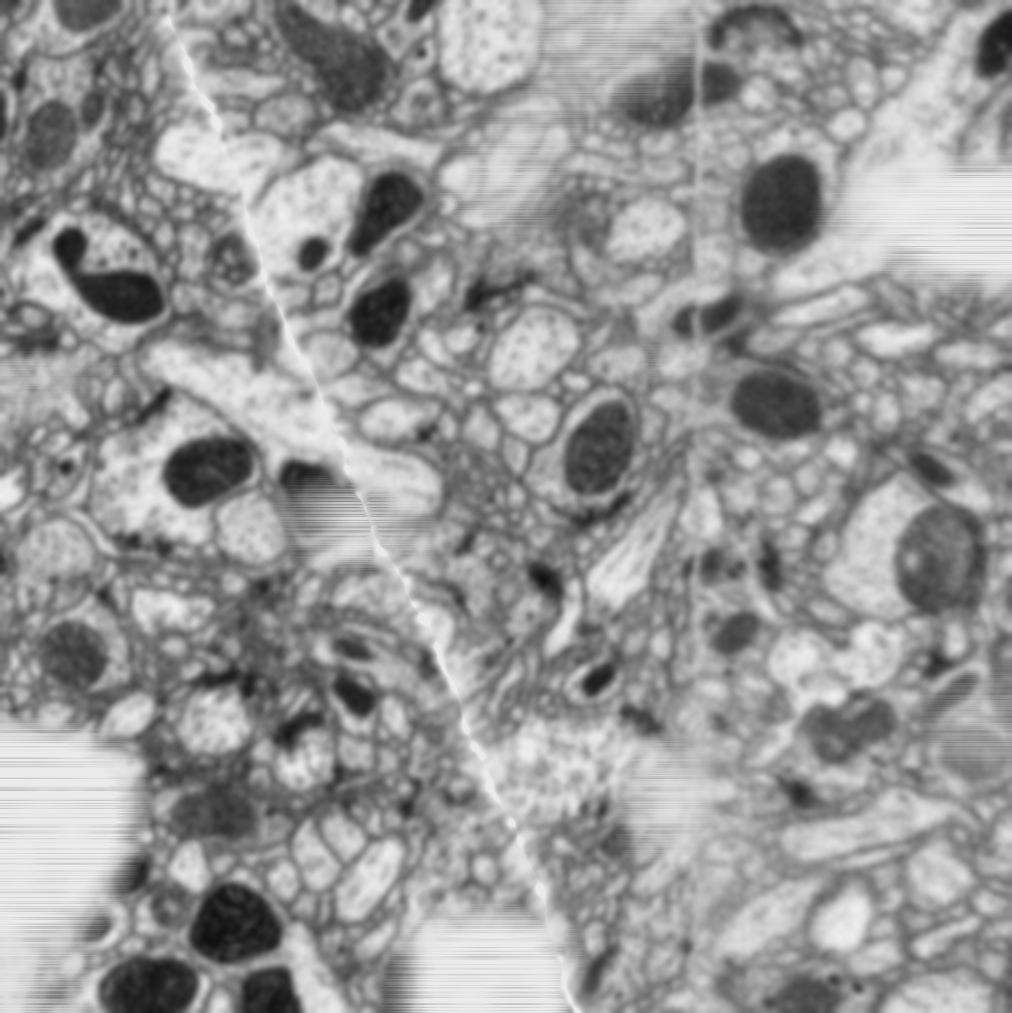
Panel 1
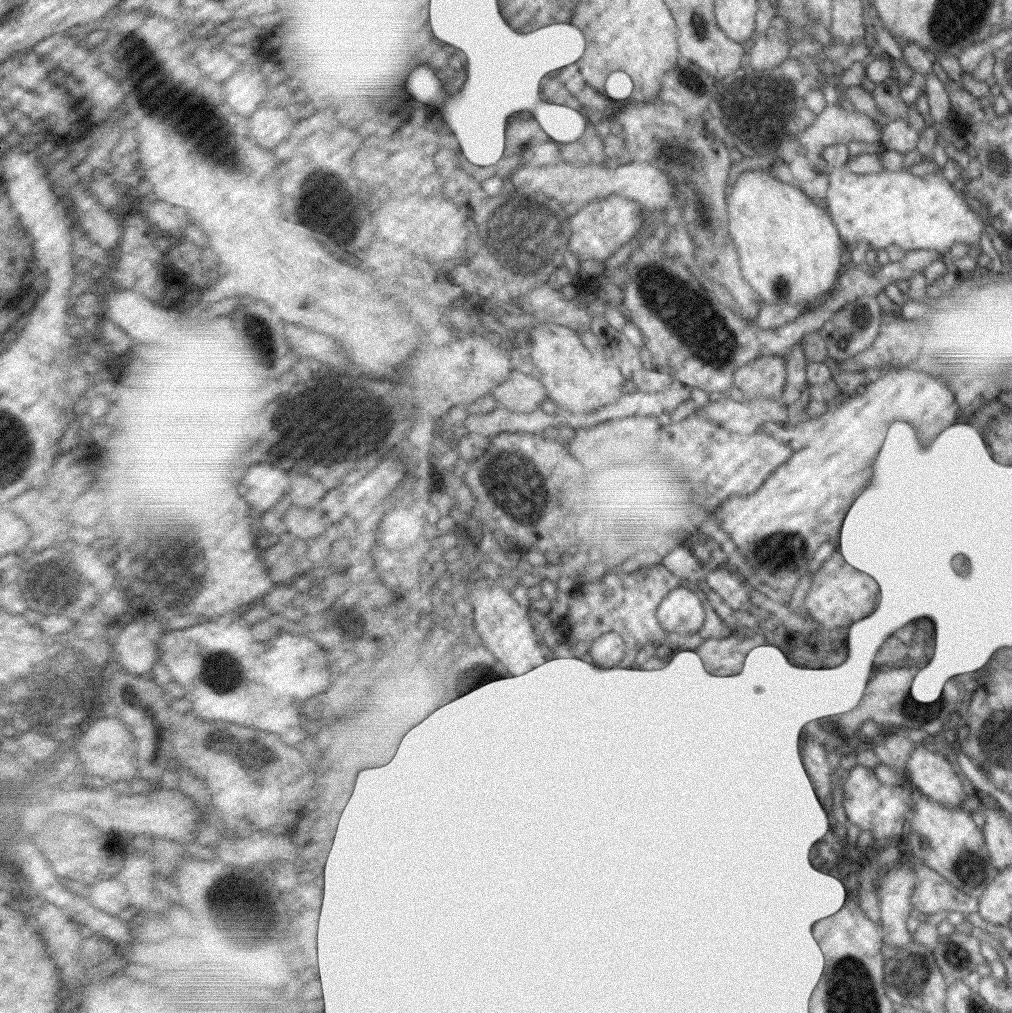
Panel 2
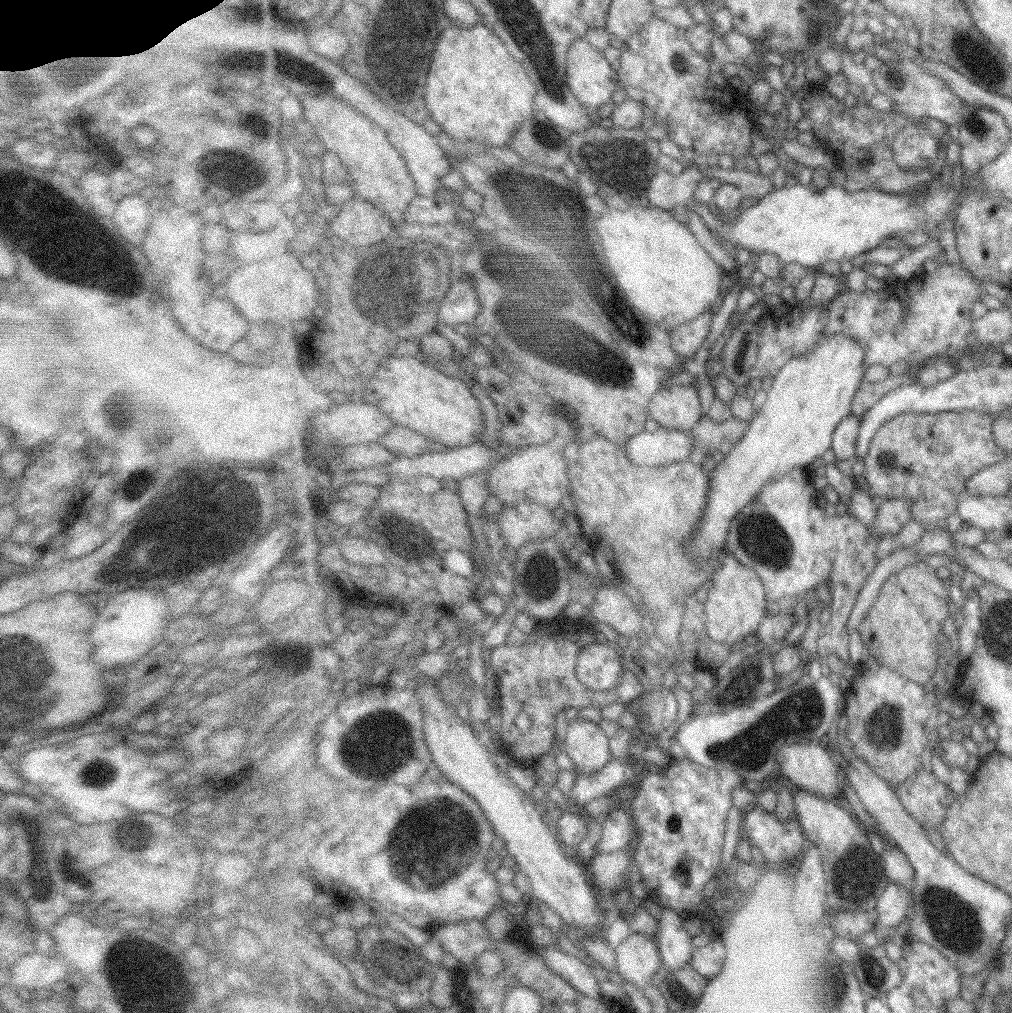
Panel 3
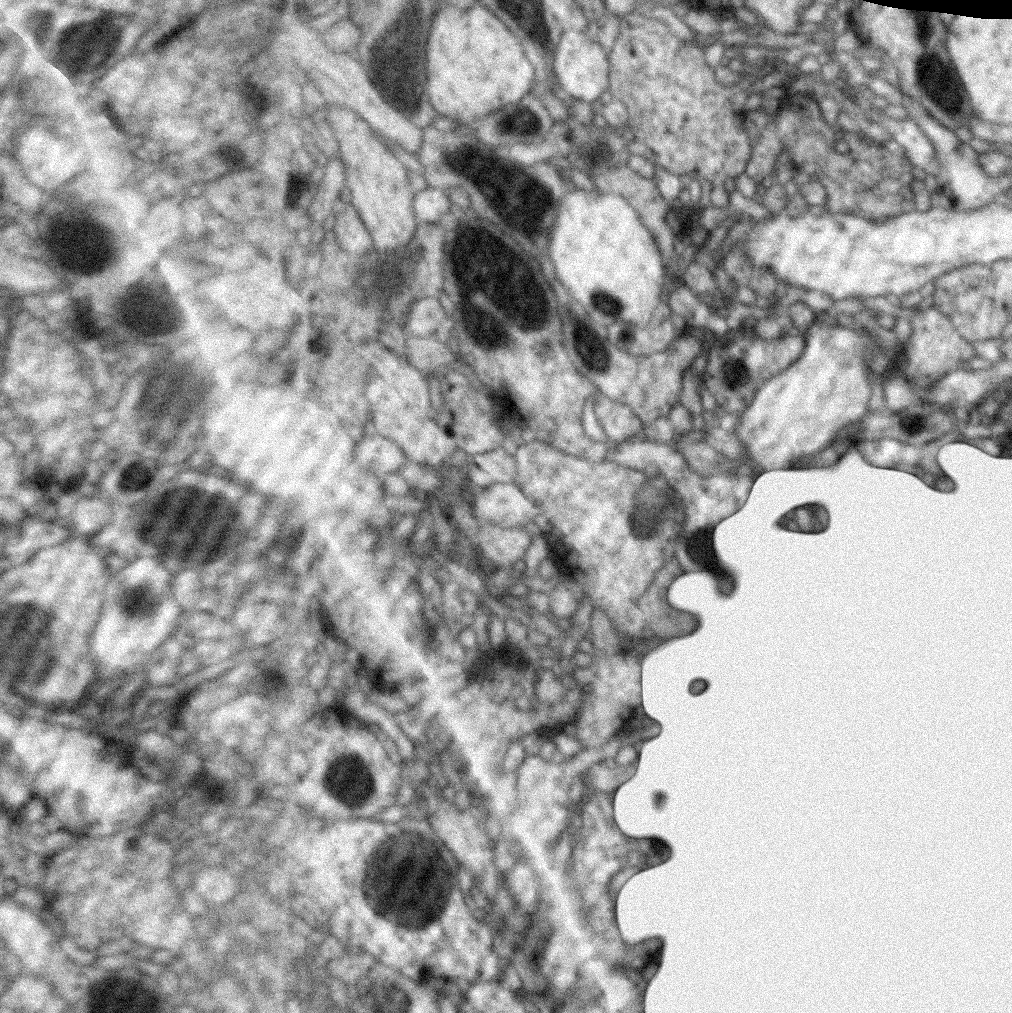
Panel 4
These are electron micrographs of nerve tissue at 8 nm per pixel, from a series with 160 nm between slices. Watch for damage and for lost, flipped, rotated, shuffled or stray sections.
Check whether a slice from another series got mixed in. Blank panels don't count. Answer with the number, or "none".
none

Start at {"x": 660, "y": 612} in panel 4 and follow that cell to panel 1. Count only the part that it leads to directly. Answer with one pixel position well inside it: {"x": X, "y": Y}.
{"x": 250, "y": 531}

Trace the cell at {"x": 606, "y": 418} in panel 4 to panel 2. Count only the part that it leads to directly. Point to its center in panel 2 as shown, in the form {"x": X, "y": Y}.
{"x": 766, "y": 378}

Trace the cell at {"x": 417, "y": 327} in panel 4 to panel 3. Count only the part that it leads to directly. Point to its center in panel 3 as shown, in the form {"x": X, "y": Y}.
{"x": 462, "y": 305}

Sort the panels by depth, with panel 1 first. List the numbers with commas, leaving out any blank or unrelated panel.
1, 2, 3, 4

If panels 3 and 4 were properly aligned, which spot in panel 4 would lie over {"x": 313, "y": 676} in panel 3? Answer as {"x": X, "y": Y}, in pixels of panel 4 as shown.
{"x": 295, "y": 704}

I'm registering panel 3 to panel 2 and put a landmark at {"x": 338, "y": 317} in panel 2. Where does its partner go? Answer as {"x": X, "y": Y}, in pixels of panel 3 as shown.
{"x": 206, "y": 401}

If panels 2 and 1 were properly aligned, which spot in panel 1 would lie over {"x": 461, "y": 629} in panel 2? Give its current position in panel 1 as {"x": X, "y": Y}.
{"x": 646, "y": 607}

